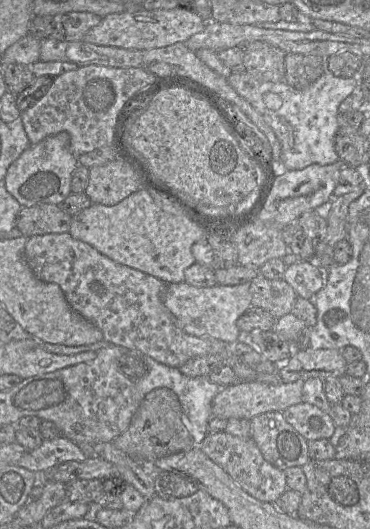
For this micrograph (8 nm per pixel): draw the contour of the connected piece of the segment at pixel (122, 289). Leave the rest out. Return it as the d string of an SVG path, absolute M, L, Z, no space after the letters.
M69 232L29 237L25 244L24 257L35 276L43 282L57 284L72 309L100 329L104 340L111 344L137 351L178 369L192 358L231 351L229 343L212 337L192 336L182 330L163 303L167 287L163 281L114 262L89 244L74 239Z

